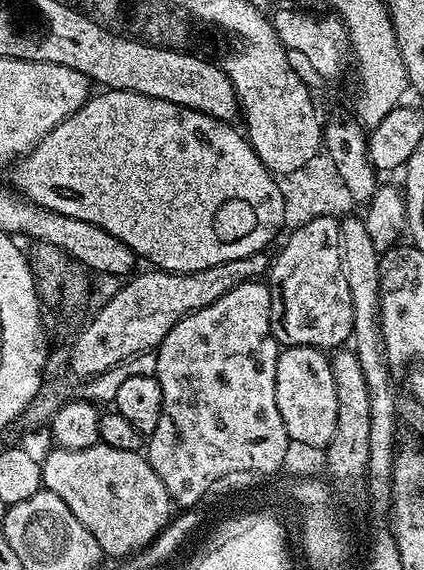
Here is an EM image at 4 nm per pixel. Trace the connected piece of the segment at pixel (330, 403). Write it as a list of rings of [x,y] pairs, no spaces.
[[[283,347],[276,362],[276,406],[291,440],[325,449],[336,430],[336,382],[327,353],[320,348]]]

